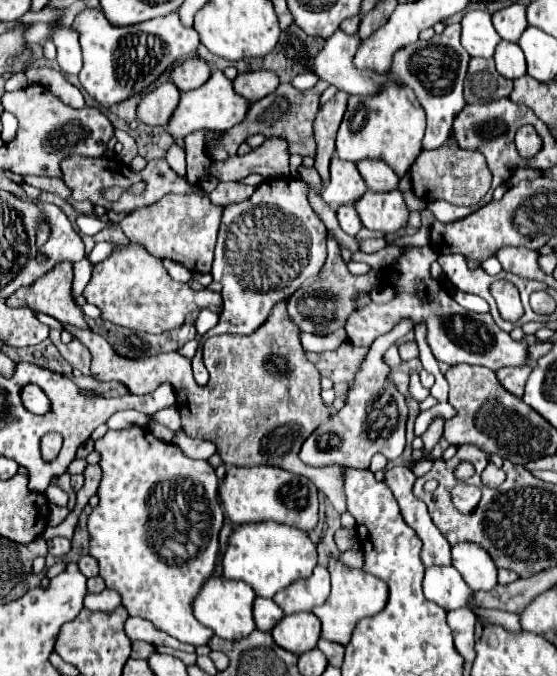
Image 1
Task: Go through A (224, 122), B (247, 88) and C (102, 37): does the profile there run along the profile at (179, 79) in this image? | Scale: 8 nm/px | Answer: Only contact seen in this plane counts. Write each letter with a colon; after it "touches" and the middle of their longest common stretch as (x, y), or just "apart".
A: touches (200, 85)
B: apart
C: touches (183, 58)

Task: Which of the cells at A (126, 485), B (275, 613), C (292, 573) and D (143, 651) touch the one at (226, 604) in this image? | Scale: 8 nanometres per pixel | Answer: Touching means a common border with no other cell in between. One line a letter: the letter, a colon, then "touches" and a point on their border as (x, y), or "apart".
A: touches (194, 613)
B: touches (252, 612)
C: touches (241, 580)
D: apart

